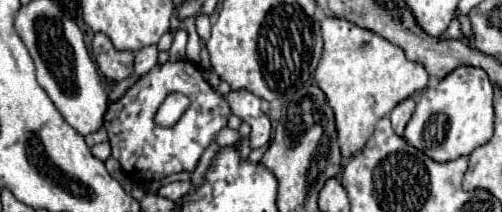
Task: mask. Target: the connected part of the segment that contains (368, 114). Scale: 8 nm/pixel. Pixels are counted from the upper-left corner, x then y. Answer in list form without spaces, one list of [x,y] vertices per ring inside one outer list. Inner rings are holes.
[[[325,17],[321,31],[325,47],[315,71],[315,81],[335,111],[341,153],[343,157],[351,157],[363,149],[381,117],[403,99],[427,87],[429,75],[419,63],[407,61],[399,47],[345,19]]]

